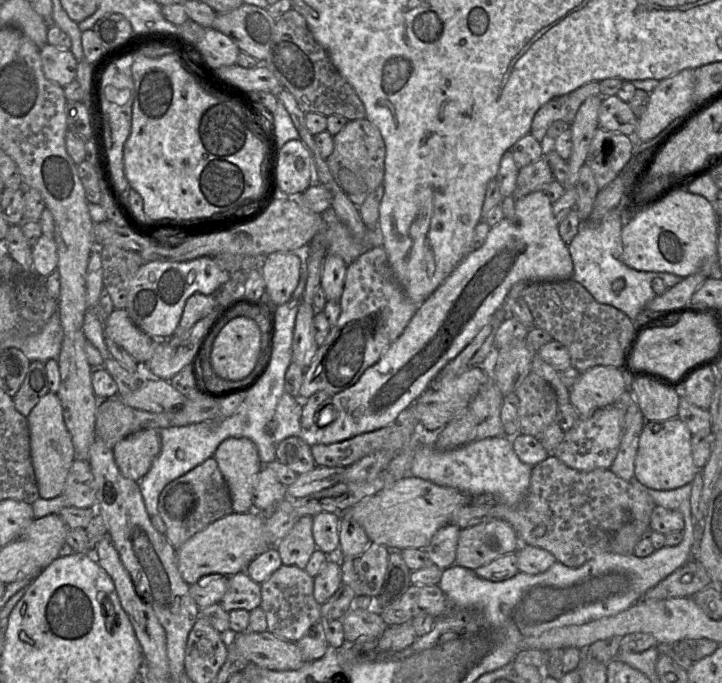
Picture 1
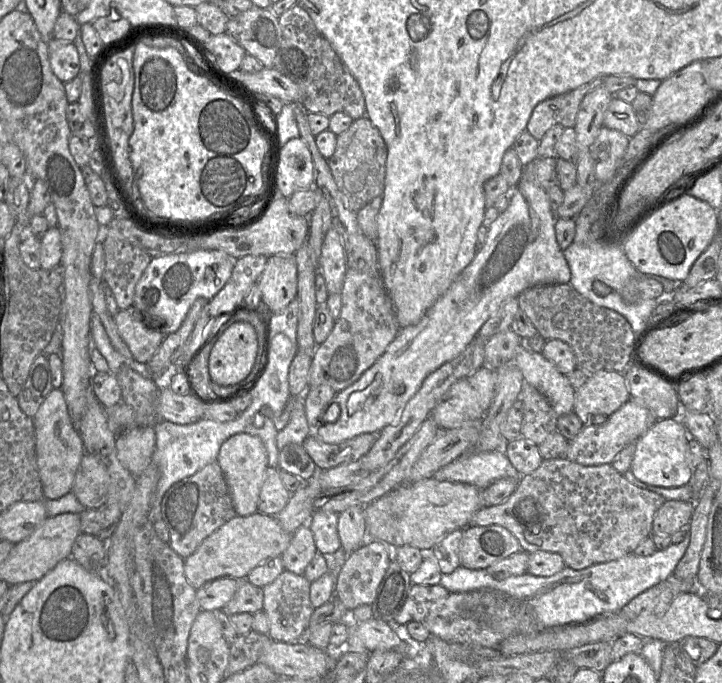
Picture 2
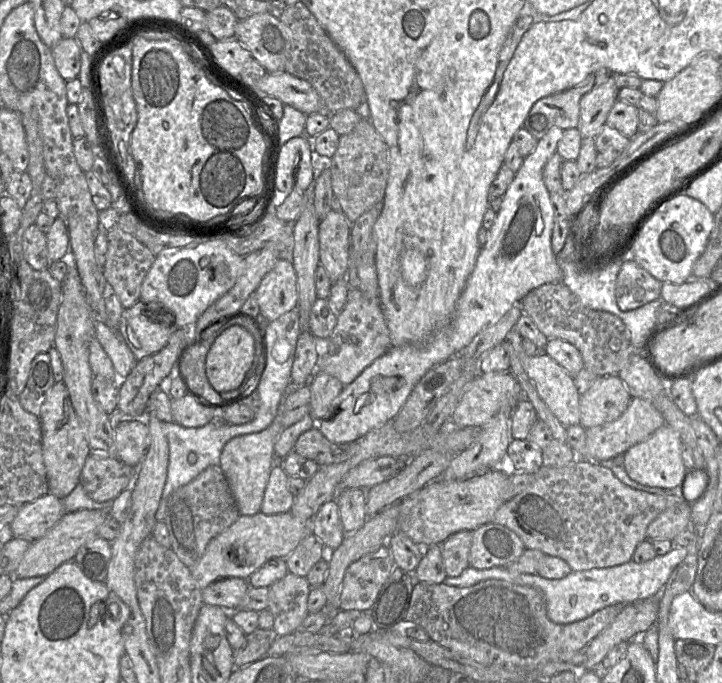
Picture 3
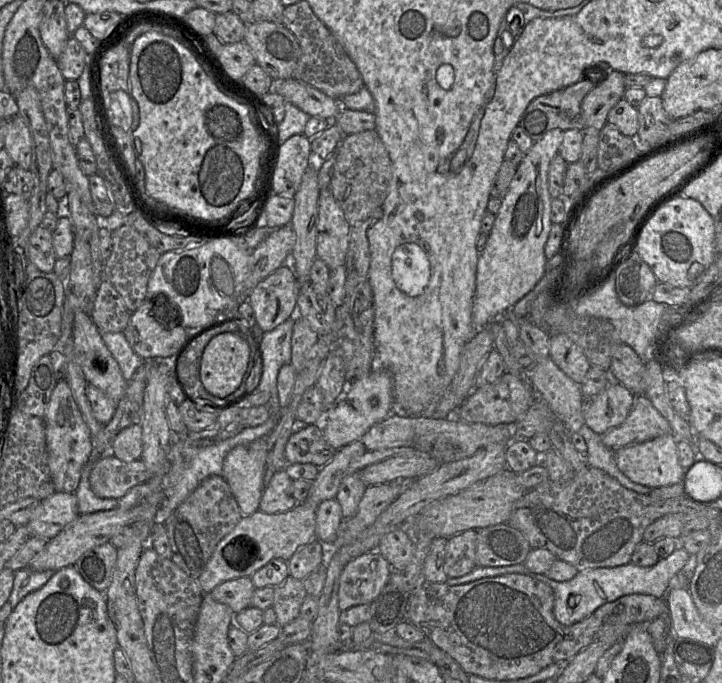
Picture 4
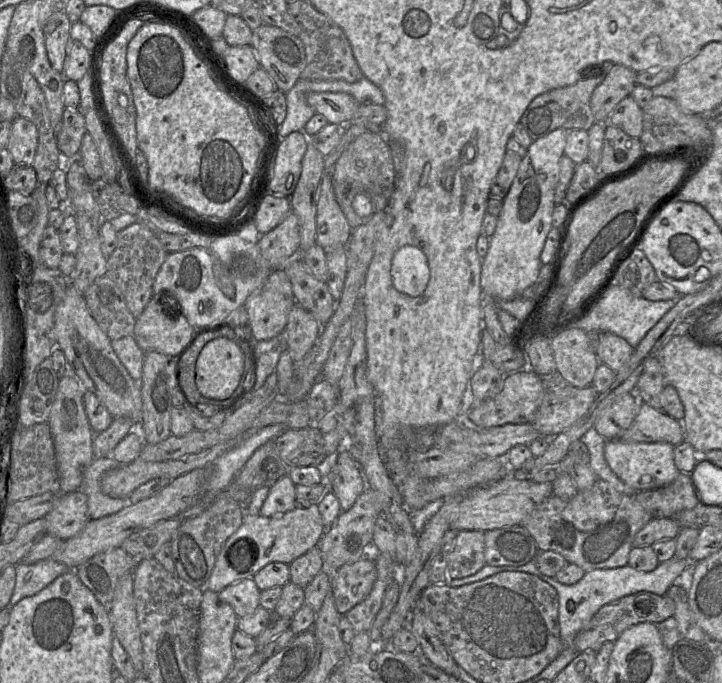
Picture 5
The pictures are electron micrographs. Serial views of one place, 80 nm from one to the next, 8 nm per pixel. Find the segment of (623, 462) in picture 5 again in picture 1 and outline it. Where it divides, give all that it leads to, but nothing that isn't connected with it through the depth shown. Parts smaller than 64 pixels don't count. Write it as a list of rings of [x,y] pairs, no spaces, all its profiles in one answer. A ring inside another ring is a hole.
[[[679,418],[646,422],[639,437],[634,465],[637,480],[654,490],[672,490],[691,483],[699,470],[692,458],[692,436]]]

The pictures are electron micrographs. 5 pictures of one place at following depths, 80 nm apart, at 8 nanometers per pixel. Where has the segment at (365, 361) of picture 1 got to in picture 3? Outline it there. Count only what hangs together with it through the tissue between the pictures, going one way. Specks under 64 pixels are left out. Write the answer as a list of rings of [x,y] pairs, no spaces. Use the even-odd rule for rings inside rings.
[[[350,287],[346,304],[337,316],[336,326],[322,344],[316,371],[336,377],[344,386],[349,385],[390,347],[390,332],[379,299],[369,299],[360,290]]]

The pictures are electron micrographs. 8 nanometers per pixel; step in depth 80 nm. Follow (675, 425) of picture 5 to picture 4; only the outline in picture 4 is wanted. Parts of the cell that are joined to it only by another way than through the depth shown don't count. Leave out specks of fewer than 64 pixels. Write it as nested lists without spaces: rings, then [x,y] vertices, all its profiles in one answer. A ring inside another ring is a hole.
[[[638,395],[625,421],[601,435],[606,447],[616,451],[629,445],[672,433],[671,426],[645,395]]]

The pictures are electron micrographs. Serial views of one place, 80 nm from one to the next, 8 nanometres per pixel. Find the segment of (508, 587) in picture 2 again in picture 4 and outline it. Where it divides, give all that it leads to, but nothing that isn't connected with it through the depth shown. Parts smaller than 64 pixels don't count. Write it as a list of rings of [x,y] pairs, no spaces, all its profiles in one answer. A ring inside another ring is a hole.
[[[681,546],[664,559],[659,559],[650,567],[640,567],[628,563],[617,567],[603,567],[580,571],[572,579],[564,582],[554,581],[542,574],[537,574],[527,569],[524,564],[515,564],[500,567],[476,566],[470,573],[458,577],[447,578],[446,583],[450,586],[466,584],[486,577],[495,577],[504,574],[523,574],[539,580],[552,589],[554,593],[553,613],[556,620],[565,626],[573,625],[589,617],[597,608],[613,602],[618,598],[630,594],[646,594],[656,598],[665,598],[668,586],[675,574],[681,570],[689,560],[689,553]]]

